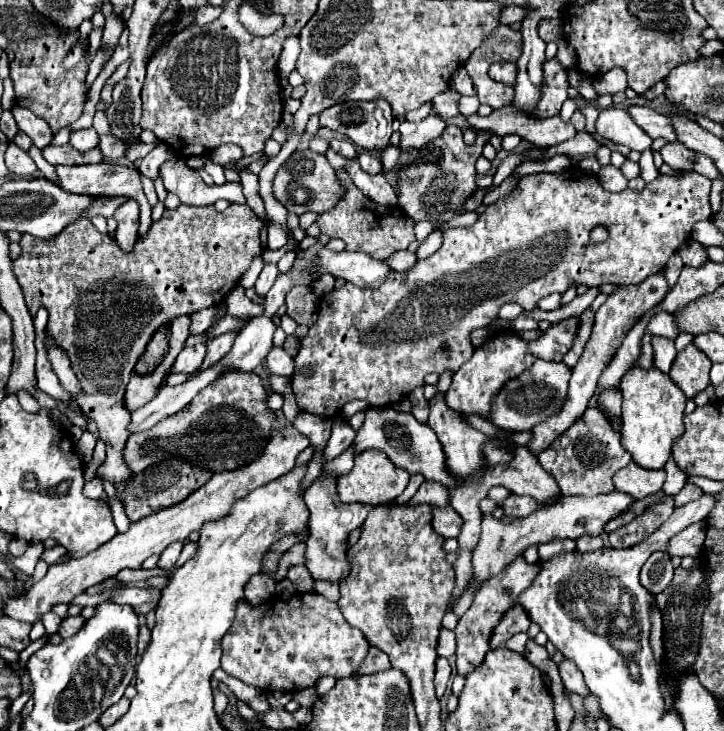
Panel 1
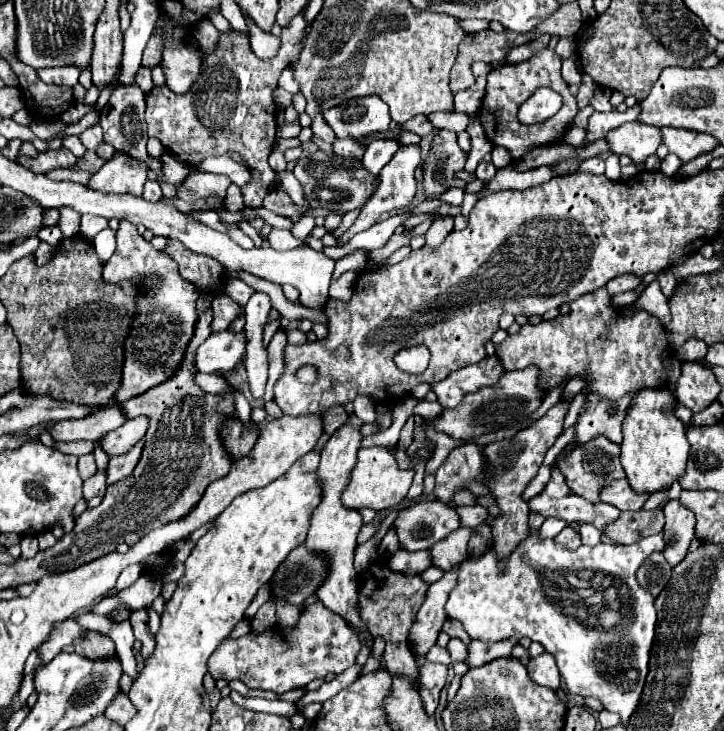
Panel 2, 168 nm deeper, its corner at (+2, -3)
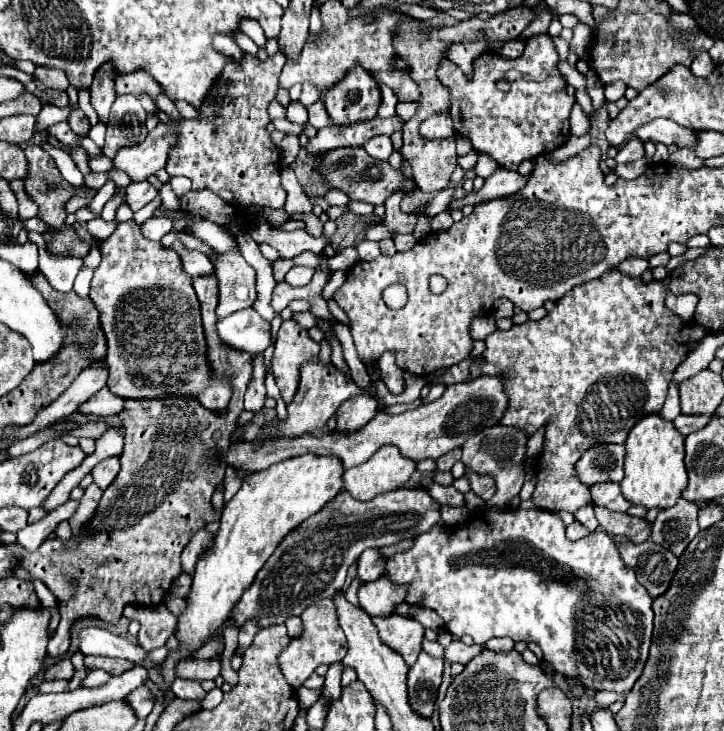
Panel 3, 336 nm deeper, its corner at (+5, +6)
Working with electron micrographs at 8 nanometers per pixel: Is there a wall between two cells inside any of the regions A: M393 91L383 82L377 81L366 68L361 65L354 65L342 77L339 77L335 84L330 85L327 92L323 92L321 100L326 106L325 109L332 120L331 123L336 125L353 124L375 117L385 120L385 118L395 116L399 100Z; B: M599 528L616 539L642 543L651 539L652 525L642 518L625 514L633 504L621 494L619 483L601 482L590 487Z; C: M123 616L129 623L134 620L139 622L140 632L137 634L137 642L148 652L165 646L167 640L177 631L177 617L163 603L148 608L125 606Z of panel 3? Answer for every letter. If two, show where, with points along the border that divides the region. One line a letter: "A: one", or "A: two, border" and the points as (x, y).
A: two, border (379, 81), (377, 86), (380, 91), (380, 101), (377, 107), (377, 116)
B: two, border (594, 507), (600, 505), (612, 511), (624, 513)
C: one

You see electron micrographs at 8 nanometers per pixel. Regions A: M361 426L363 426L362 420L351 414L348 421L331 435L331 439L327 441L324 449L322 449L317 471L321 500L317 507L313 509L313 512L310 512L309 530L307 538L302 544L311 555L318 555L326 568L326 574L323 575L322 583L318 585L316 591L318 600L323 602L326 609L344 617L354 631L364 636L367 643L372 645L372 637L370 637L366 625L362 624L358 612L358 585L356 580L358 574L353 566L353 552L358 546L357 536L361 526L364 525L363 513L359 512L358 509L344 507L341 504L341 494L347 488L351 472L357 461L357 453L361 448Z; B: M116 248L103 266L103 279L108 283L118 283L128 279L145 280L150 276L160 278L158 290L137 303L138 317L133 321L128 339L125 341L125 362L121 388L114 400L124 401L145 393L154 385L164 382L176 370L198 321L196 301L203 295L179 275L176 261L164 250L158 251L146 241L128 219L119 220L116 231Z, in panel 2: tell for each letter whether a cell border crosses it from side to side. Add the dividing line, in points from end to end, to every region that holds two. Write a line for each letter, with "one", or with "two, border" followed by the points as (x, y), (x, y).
A: one
B: one

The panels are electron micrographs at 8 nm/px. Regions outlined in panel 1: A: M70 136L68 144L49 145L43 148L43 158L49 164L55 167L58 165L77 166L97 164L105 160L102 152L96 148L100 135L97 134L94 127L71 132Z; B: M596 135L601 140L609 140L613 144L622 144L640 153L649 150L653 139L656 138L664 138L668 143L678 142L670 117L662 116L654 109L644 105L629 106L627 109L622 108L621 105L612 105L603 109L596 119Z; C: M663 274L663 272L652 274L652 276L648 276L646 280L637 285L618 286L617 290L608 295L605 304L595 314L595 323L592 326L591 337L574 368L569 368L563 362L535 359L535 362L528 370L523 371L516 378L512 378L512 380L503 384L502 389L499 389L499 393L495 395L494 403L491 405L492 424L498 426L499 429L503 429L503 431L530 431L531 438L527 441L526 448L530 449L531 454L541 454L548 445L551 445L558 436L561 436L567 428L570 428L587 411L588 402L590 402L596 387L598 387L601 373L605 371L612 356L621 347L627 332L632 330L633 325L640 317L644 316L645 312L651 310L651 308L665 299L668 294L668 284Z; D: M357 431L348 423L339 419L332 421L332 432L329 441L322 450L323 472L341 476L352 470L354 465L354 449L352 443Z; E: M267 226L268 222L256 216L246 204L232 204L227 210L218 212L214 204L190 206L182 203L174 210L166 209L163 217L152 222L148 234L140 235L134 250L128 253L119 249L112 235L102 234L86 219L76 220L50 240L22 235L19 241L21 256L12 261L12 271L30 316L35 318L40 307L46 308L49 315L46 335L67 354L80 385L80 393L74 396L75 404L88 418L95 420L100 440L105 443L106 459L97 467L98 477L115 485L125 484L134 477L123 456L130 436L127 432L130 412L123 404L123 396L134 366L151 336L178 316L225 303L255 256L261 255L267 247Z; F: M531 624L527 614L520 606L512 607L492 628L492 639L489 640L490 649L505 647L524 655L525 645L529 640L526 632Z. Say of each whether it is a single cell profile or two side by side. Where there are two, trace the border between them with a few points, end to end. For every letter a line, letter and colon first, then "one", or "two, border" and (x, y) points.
A: two, border (68, 144), (70, 143), (79, 151), (95, 148)
B: two, border (626, 109), (633, 120), (652, 139)
C: two, border (572, 368), (567, 384), (566, 396), (561, 407), (547, 417), (544, 417), (530, 431)
D: two, border (352, 447), (347, 447), (339, 455), (324, 463)
E: one
F: two, border (525, 633), (515, 633), (504, 646)

